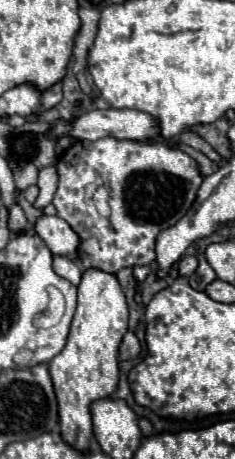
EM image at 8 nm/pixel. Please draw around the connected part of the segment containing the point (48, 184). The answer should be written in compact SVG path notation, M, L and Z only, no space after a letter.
M46 167L40 171L38 175L38 183L40 187L40 195L38 199L34 201L34 207L38 209L44 209L48 203L52 203L54 199L54 193L56 193L56 187L58 187L58 173L56 173L56 167Z

